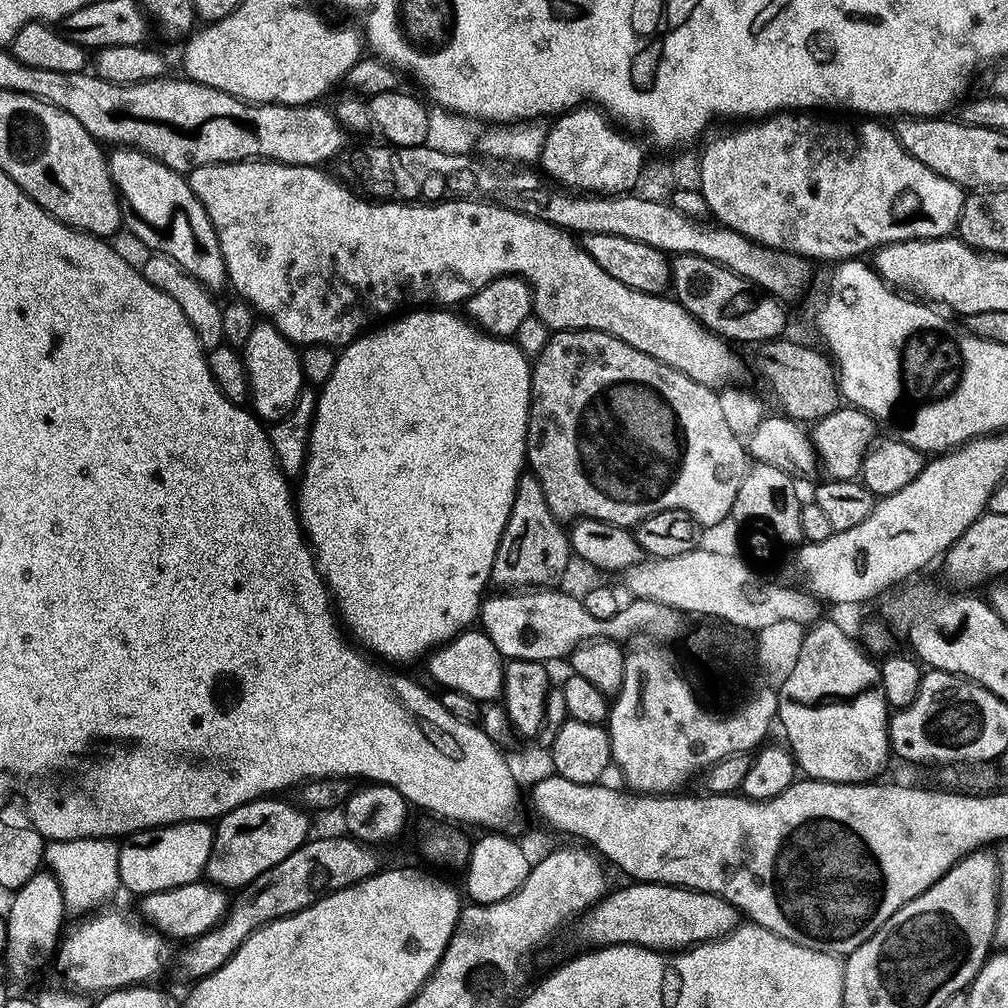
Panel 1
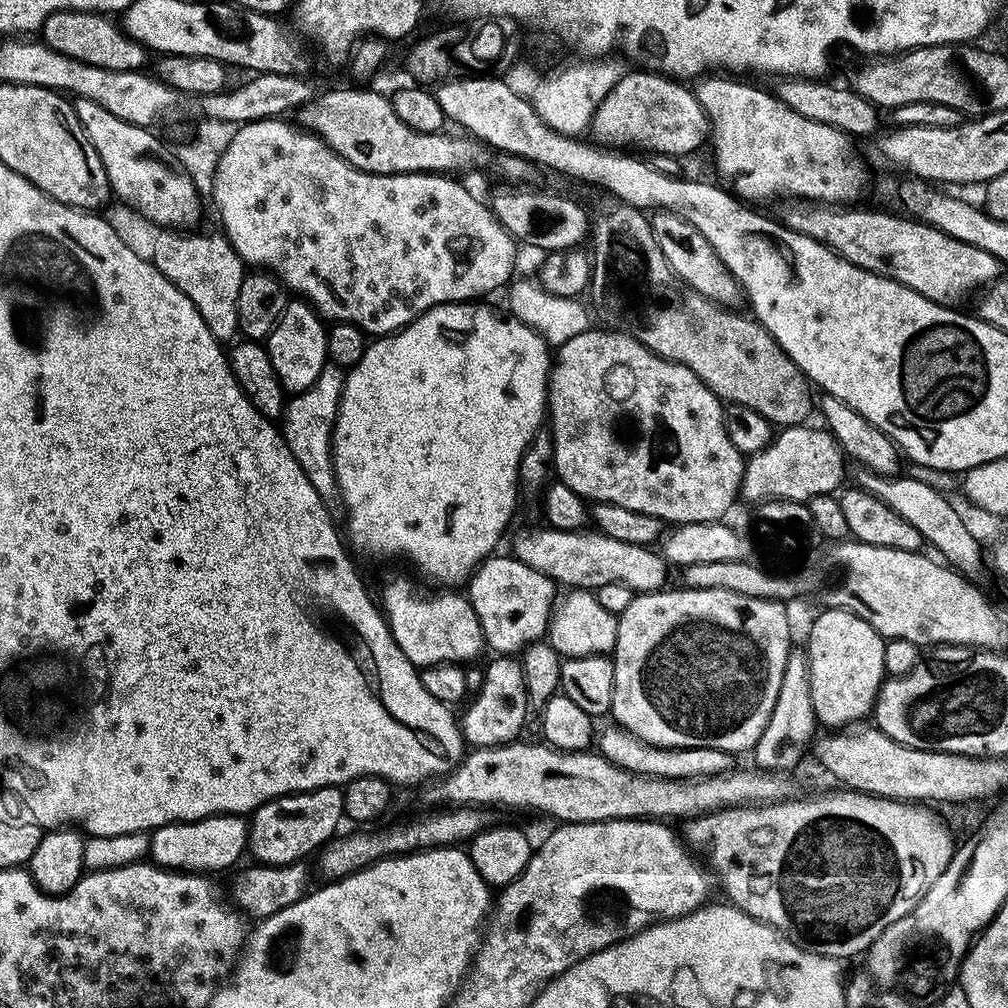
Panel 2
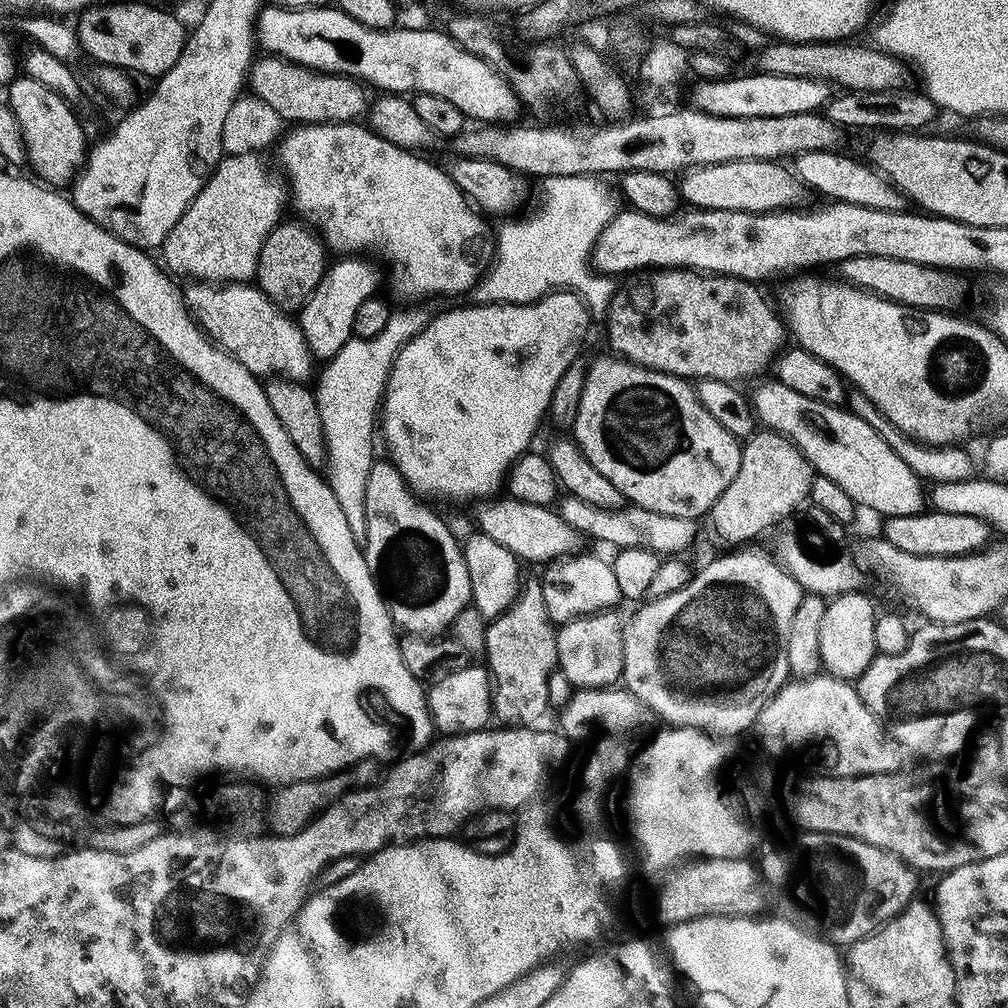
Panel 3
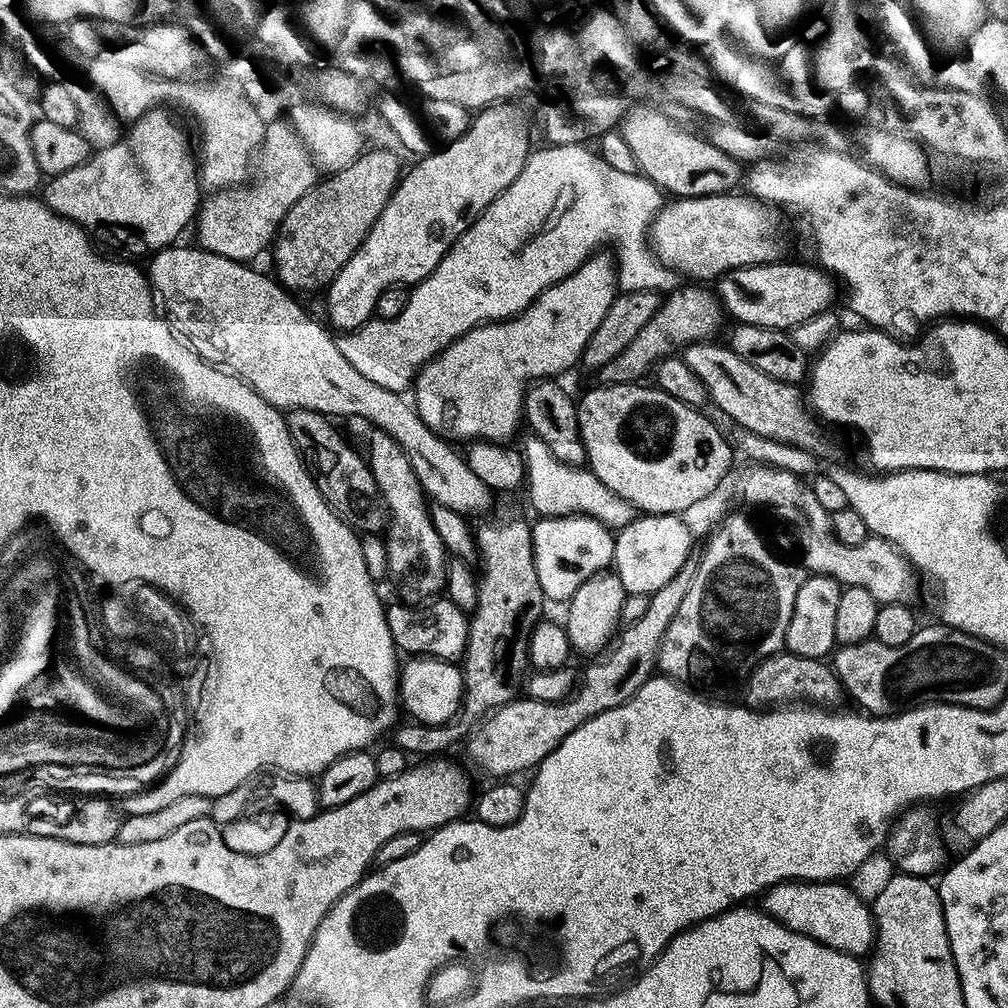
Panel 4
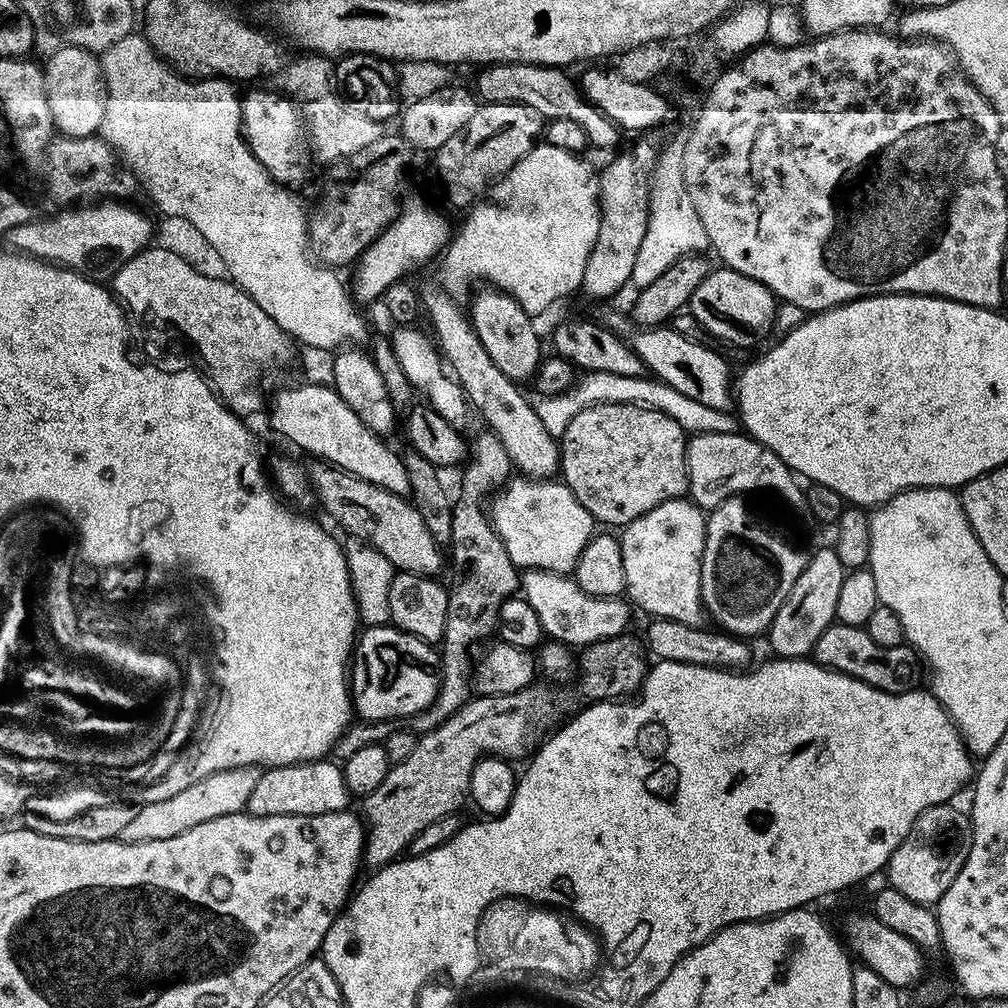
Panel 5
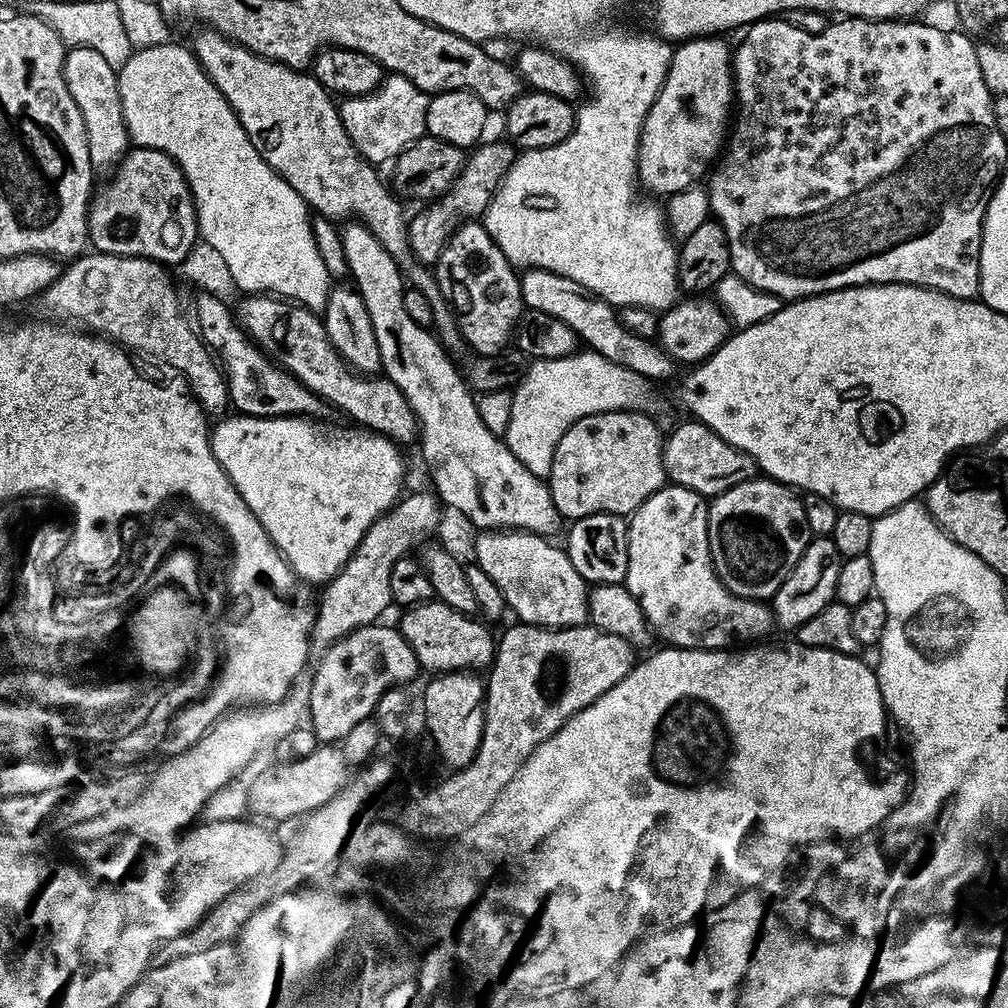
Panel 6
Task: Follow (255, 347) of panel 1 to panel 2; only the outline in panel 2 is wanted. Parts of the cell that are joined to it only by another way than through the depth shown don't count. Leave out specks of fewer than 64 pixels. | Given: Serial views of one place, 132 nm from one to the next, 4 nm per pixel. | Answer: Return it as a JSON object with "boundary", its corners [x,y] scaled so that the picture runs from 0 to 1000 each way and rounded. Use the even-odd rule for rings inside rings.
{"boundary":[[[287,297],[280,308],[278,318],[274,320],[264,338],[268,363],[272,363],[272,371],[276,371],[276,379],[283,390],[302,389],[308,383],[312,383],[315,371],[319,371],[319,367],[326,360],[324,333],[325,325],[322,318],[305,298]]]}

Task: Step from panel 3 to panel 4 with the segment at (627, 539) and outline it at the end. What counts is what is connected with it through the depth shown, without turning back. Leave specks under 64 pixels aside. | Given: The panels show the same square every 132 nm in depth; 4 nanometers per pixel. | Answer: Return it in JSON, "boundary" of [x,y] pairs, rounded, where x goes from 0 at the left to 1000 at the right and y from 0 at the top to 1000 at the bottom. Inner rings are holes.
{"boundary":[[[525,432],[523,436],[524,438],[518,440],[520,474],[522,485],[524,484],[524,496],[528,499],[529,506],[536,508],[532,510],[540,514],[546,512],[584,512],[592,516],[595,520],[598,520],[604,526],[614,526],[621,523],[627,517],[629,514],[627,500],[606,488],[586,466],[579,462],[570,464],[562,458],[554,458],[550,454],[550,450],[546,450],[546,444],[535,437],[535,435],[530,432]]]}

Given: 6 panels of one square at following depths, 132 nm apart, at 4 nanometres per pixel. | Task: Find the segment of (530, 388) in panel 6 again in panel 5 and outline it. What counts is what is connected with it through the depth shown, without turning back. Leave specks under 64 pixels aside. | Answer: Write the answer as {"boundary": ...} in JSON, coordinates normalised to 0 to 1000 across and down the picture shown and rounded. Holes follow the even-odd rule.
{"boundary":[[[584,369],[576,372],[566,384],[554,392],[539,394],[531,402],[535,417],[542,423],[548,433],[556,434],[570,411],[589,401],[634,401],[636,404],[648,405],[653,409],[669,415],[680,430],[694,432],[696,430],[726,430],[733,428],[733,416],[727,411],[716,408],[715,404],[700,403],[684,395],[682,391],[669,387],[664,381],[657,380],[645,373],[621,373],[608,369]]]}

